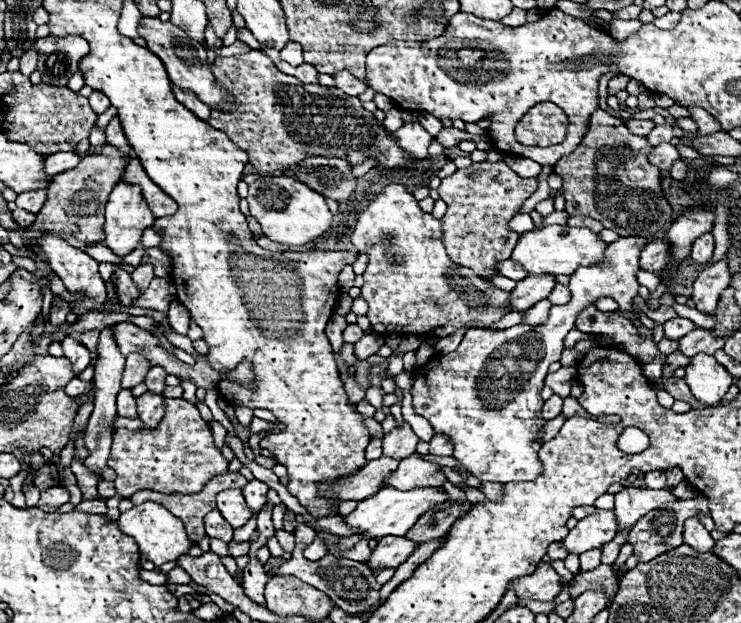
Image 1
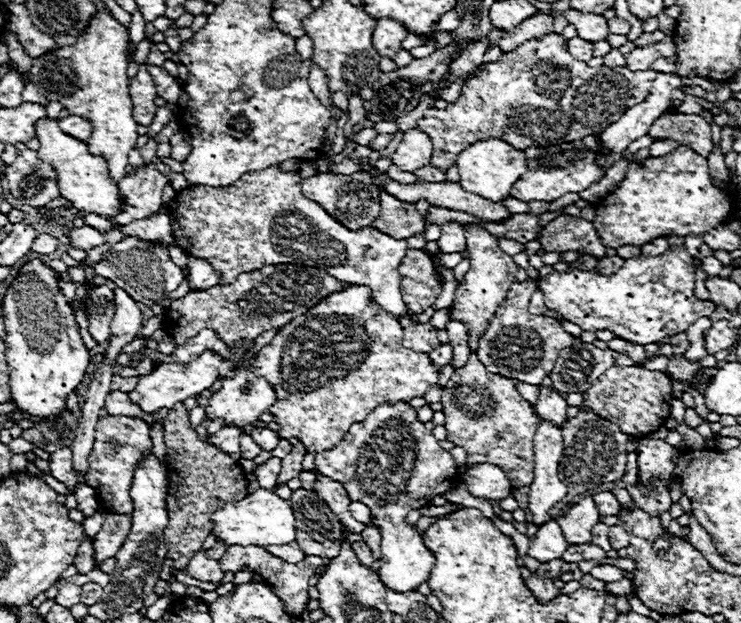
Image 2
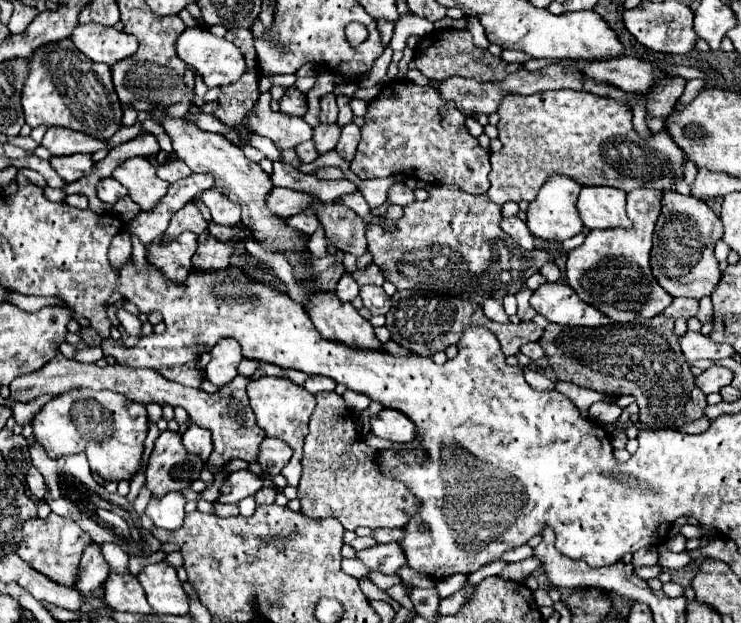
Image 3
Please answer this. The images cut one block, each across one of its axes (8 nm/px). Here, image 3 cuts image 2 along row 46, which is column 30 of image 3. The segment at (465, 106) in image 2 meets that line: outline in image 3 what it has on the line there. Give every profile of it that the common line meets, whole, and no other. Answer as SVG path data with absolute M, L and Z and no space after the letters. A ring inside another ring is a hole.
M50 512L48 518L36 516L34 520L26 520L26 524L22 524L22 534L24 534L24 538L22 538L22 544L18 544L18 556L24 562L28 562L34 570L38 570L40 574L54 580L56 584L74 588L82 552L84 552L86 544L92 542L90 536L86 536L86 532L82 532L82 528L78 528L78 524L74 524L74 520L66 520L54 512Z

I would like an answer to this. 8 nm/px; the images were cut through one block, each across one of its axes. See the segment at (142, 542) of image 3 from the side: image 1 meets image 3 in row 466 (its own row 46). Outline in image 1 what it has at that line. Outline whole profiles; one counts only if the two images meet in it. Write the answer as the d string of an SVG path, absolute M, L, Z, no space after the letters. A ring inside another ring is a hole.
M46 36L36 40L36 50L40 54L38 70L42 74L42 82L54 86L66 86L72 74L78 70L78 60L82 60L82 56L88 54L90 46L80 36Z

